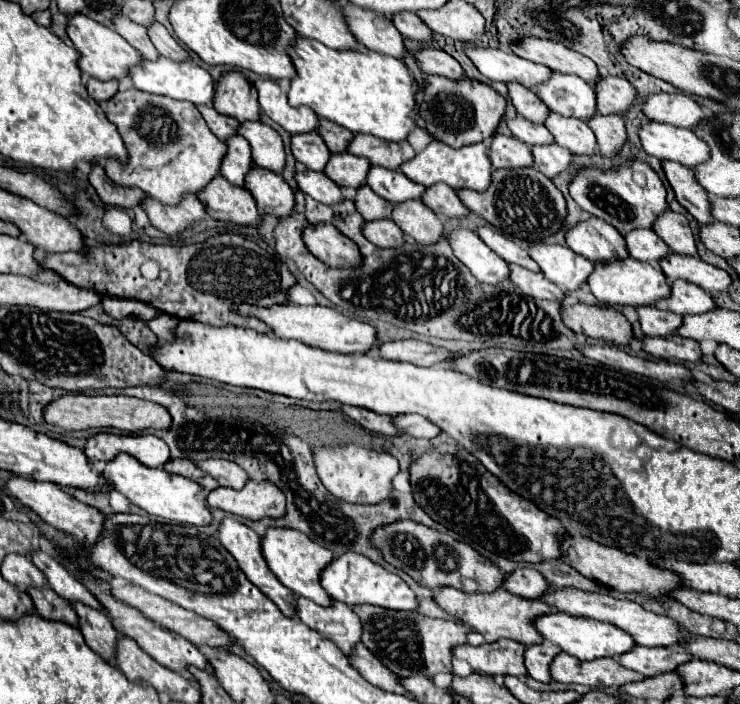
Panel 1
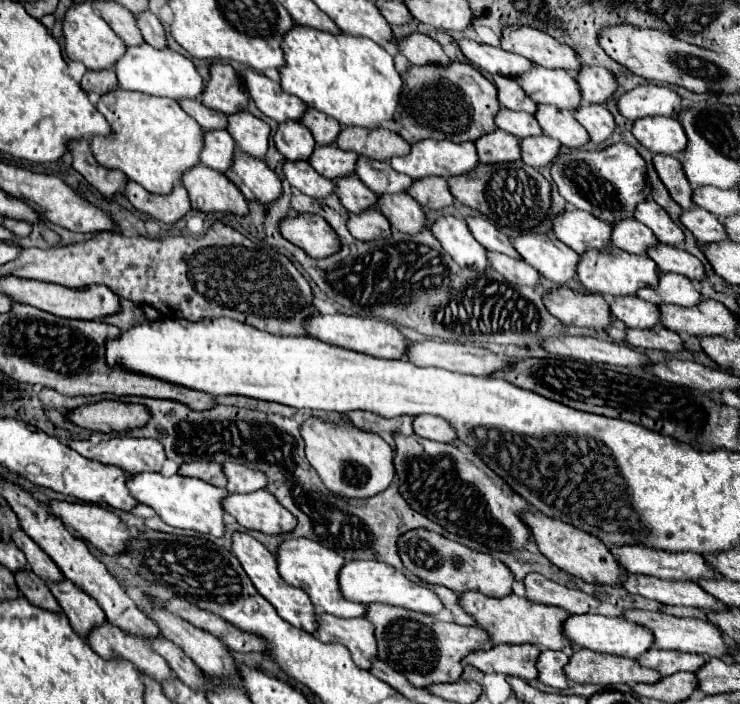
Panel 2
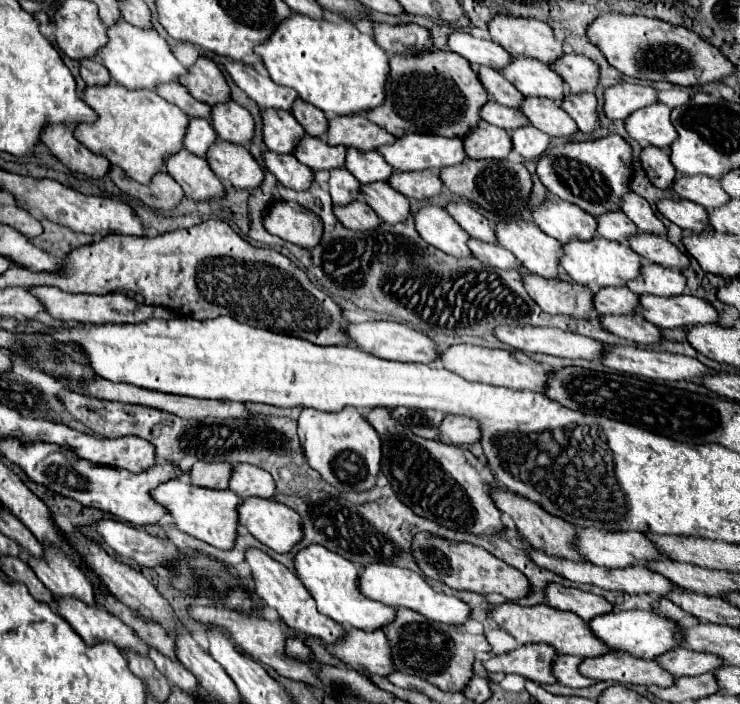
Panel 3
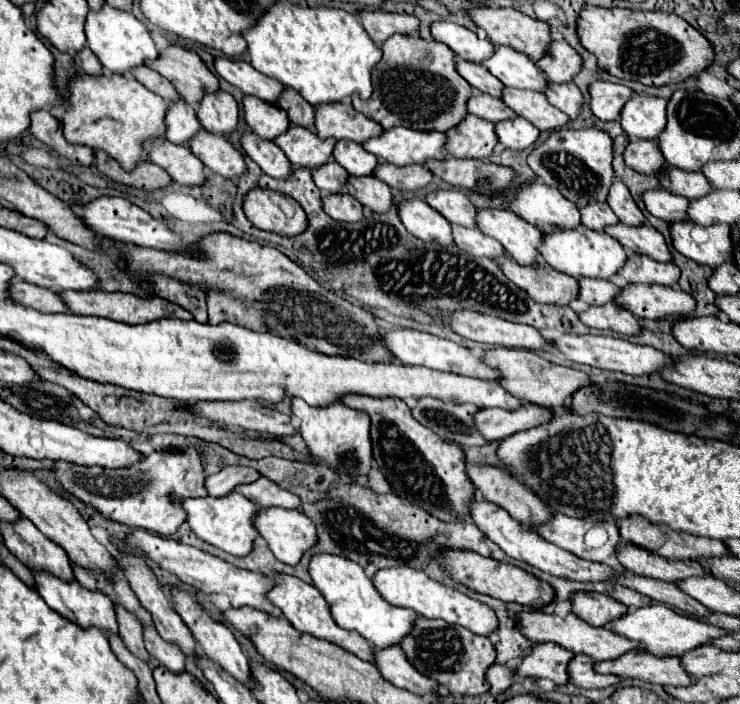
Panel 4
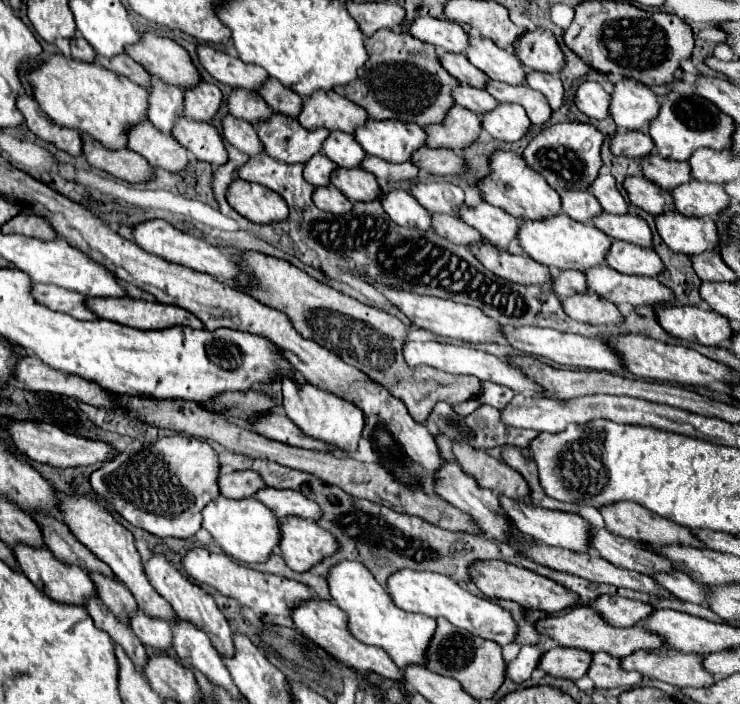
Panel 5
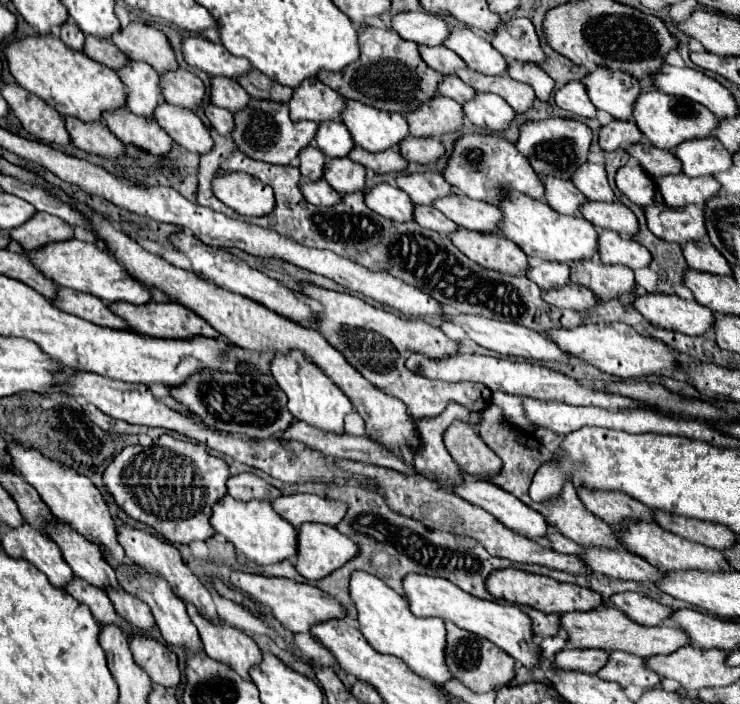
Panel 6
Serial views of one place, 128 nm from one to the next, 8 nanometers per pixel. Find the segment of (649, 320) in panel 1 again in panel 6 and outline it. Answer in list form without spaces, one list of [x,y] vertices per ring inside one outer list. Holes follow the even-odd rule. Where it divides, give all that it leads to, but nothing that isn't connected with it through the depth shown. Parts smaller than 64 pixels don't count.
[[[530,260],[530,266],[528,270],[524,272],[526,278],[530,278],[532,282],[536,282],[542,290],[548,290],[548,288],[560,288],[568,282],[570,278],[570,272],[568,272],[568,264],[560,264],[560,262],[534,262]]]

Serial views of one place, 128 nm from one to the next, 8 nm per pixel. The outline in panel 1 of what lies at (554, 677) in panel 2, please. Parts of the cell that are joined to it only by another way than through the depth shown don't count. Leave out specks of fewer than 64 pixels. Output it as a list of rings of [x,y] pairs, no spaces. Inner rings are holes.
[[[548,640],[544,644],[536,644],[536,646],[528,646],[526,648],[526,668],[528,674],[538,680],[538,682],[552,682],[550,676],[550,662],[560,654],[560,648],[556,648],[556,644],[548,644]]]

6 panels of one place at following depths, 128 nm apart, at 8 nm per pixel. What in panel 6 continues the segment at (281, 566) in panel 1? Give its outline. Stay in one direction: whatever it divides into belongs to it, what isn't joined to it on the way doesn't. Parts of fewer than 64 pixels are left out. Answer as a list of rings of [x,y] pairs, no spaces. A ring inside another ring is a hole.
[[[368,572],[352,574],[350,596],[358,608],[360,632],[376,652],[392,654],[404,660],[410,666],[410,670],[418,672],[422,678],[428,678],[436,684],[446,684],[452,678],[444,662],[444,644],[446,644],[444,620],[414,616],[404,596],[400,596],[398,592],[388,588],[380,578]]]

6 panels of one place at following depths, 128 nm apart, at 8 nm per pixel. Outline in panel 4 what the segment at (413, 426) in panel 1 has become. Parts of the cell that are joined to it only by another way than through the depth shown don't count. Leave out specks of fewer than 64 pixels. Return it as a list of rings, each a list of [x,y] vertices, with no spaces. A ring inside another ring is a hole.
[[[522,404],[512,412],[504,408],[484,408],[476,414],[476,426],[484,438],[502,440],[516,432],[546,424],[554,414],[556,408],[540,404]]]

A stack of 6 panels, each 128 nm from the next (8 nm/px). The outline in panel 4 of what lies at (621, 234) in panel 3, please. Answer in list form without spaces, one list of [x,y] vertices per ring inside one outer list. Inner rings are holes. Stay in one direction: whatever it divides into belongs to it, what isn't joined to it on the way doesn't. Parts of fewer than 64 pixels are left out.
[[[586,204],[586,206],[578,206],[580,210],[580,222],[590,228],[590,230],[604,230],[610,224],[616,224],[618,218],[616,214],[612,214],[612,210],[608,208],[608,204]]]

